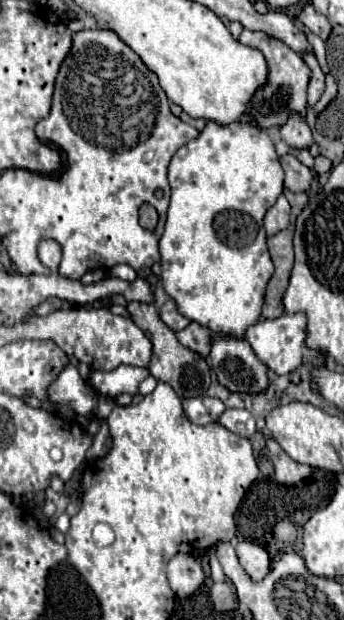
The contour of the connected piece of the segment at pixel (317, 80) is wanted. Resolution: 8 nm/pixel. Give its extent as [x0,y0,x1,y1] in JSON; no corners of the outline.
[303,53,325,107]

